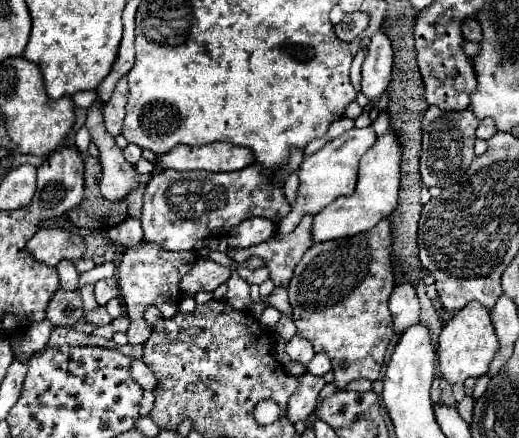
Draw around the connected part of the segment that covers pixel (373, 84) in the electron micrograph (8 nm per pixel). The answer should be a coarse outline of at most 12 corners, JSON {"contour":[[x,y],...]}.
{"contour":[[373,34],[361,72],[365,96],[375,100],[391,80],[393,48]]}

